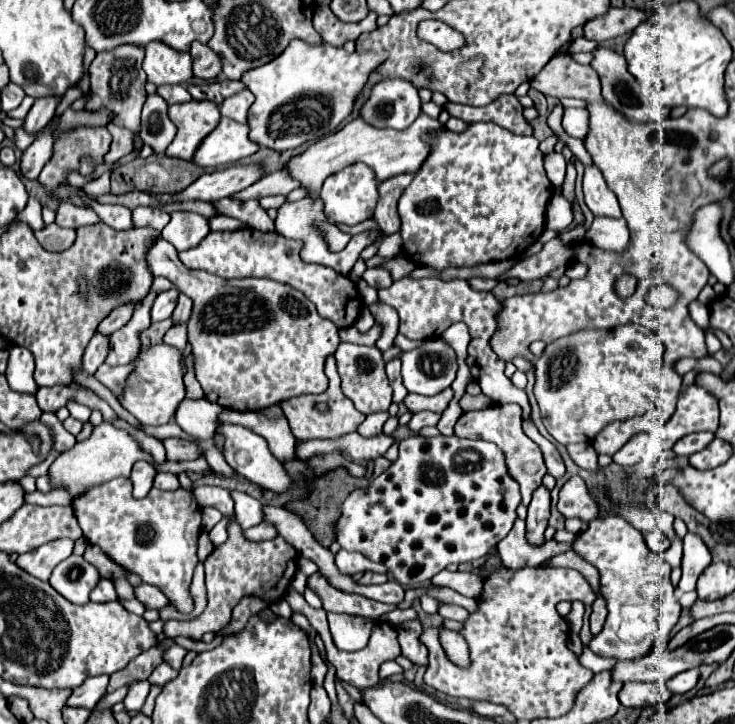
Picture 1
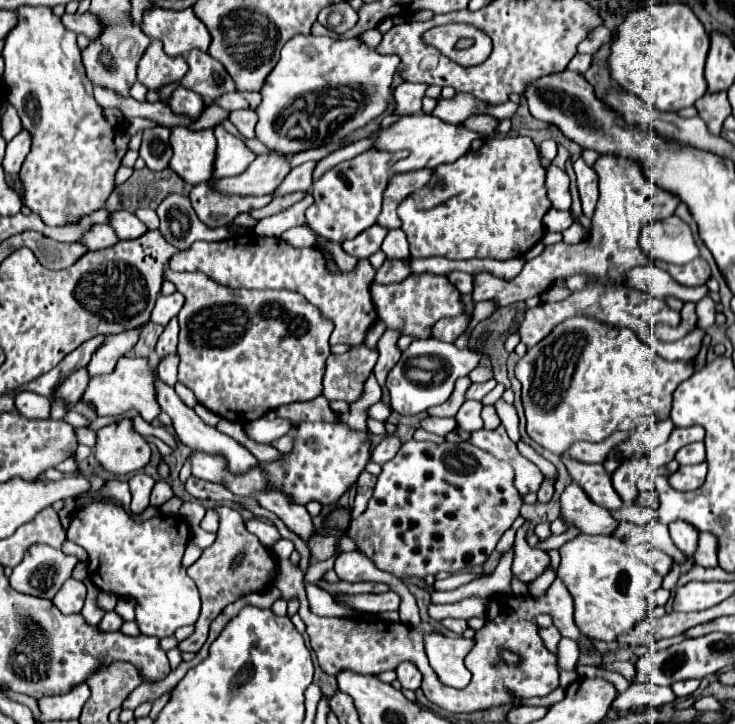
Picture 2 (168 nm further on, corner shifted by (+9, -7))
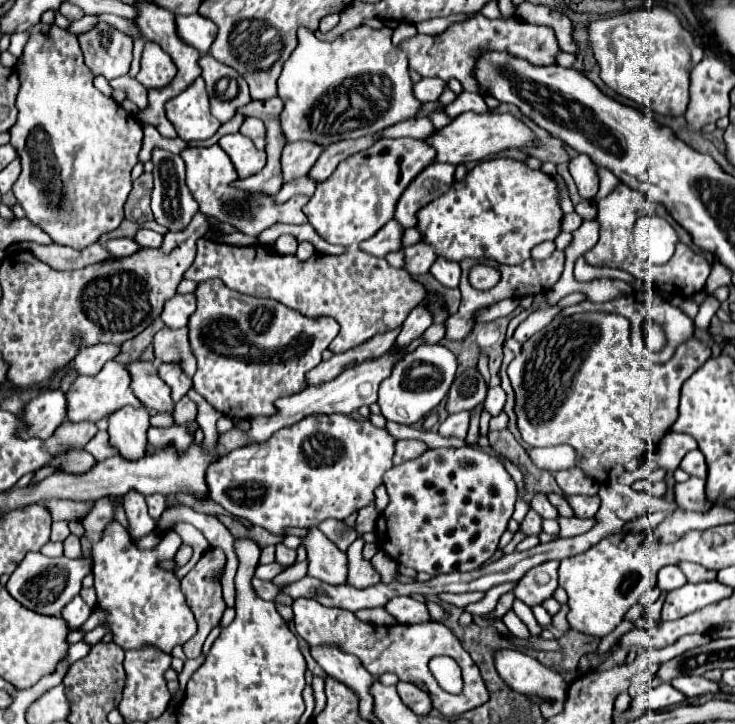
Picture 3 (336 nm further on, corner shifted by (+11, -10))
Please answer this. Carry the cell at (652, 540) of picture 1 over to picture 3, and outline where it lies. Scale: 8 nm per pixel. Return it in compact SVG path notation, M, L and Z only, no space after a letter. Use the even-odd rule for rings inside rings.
M666 566L664 570L660 570L658 574L658 588L662 592L670 592L670 590L676 590L680 586L684 586L688 580L686 576L682 574L682 570L678 566Z

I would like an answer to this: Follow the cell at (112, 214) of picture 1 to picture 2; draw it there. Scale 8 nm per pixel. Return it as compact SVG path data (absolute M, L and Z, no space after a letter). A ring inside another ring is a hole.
M114 211L110 213L110 227L116 231L118 239L136 239L146 231L146 225L138 221L130 211Z

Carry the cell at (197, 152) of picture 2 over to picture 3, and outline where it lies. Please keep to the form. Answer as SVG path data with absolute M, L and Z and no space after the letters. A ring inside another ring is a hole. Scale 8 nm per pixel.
M218 144L210 146L210 148L186 148L182 152L182 158L186 162L188 188L194 196L194 200L200 204L202 214L212 216L224 224L230 224L238 232L254 236L254 238L258 238L260 232L274 226L276 222L282 222L282 224L306 224L308 222L308 218L302 212L302 206L308 202L308 196L304 196L304 194L298 194L298 196L286 200L284 204L276 204L274 196L268 196L262 192L256 192L252 196L244 190L234 188L232 182L238 180L238 174L234 170L232 160Z

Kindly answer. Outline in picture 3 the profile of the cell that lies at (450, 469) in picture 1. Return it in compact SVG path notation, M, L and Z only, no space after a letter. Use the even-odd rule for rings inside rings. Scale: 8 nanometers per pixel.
M470 446L428 450L420 458L388 470L384 474L384 484L390 504L376 522L376 534L382 538L382 550L394 562L414 568L416 572L428 572L430 576L468 572L490 560L508 520L512 518L516 502L516 484L504 464L496 456Z

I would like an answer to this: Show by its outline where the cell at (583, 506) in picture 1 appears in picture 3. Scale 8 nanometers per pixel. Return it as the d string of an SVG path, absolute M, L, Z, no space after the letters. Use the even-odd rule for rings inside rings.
M570 496L568 502L574 508L578 518L594 518L598 508L600 508L598 496Z

